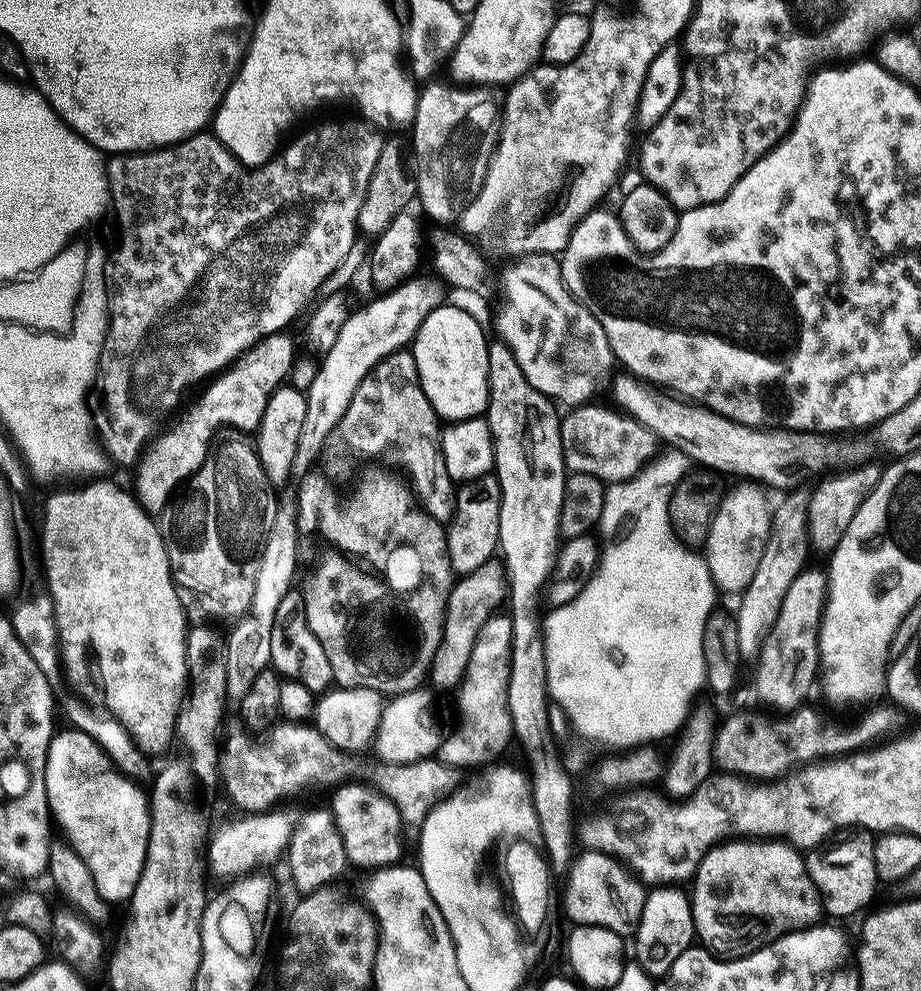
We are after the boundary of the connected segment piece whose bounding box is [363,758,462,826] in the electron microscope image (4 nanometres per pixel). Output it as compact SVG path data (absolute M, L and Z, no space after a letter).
M439 759L415 760L409 764L387 764L375 762L364 768L363 779L380 795L385 796L395 806L405 825L419 826L424 823L428 811L445 797L453 795L460 784L461 769L440 763Z

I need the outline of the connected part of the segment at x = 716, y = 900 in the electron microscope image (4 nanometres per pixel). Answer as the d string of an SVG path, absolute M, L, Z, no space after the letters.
M787 842L717 844L703 856L696 868L690 884L690 899L699 943L721 958L748 956L774 943L780 936L813 927L822 916L820 891L808 876L805 857Z

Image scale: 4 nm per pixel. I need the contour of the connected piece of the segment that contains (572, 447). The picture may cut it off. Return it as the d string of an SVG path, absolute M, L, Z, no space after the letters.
M596 403L581 404L563 413L560 433L564 467L569 473L590 474L615 486L619 480L638 475L640 469L657 455L658 441L649 428L623 411L615 407L603 408Z

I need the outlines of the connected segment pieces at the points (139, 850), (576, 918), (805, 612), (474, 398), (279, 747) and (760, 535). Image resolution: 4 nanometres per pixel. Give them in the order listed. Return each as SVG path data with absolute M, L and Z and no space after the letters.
M67 730L57 731L48 747L48 757L44 767L44 785L48 795L48 810L55 827L64 831L63 839L86 862L86 870L94 877L98 894L109 902L131 900L138 886L138 878L146 862L146 850L150 838L149 797L139 789L131 777L124 776L114 767L112 759L90 738L90 734Z
M584 850L569 863L564 880L564 912L573 925L602 926L614 934L631 937L642 918L646 888L615 856Z
M809 567L800 572L786 598L782 598L782 610L760 647L760 655L754 661L756 667L756 696L768 708L777 708L777 713L796 711L805 703L817 683L820 666L820 615L828 599L828 577L823 571Z
M444 302L422 322L410 343L410 351L420 375L420 389L426 394L437 417L444 422L475 420L488 410L488 346L489 337L484 337L484 328L464 308L455 308Z
M280 722L280 725L261 744L251 744L244 736L232 736L226 740L226 751L222 756L222 784L228 787L228 794L244 814L259 814L277 807L279 800L288 800L307 788L328 788L339 786L349 779L349 753L336 748L314 726L304 722Z
M740 482L736 489L729 491L721 500L715 516L712 518L712 525L708 531L708 538L702 545L702 555L708 564L712 575L712 583L716 585L721 593L733 592L739 594L746 586L750 586L750 578L754 578L754 570L758 570L758 562L762 562L762 550L766 550L768 535L772 529L773 509L768 508L768 500L765 489L755 482Z

